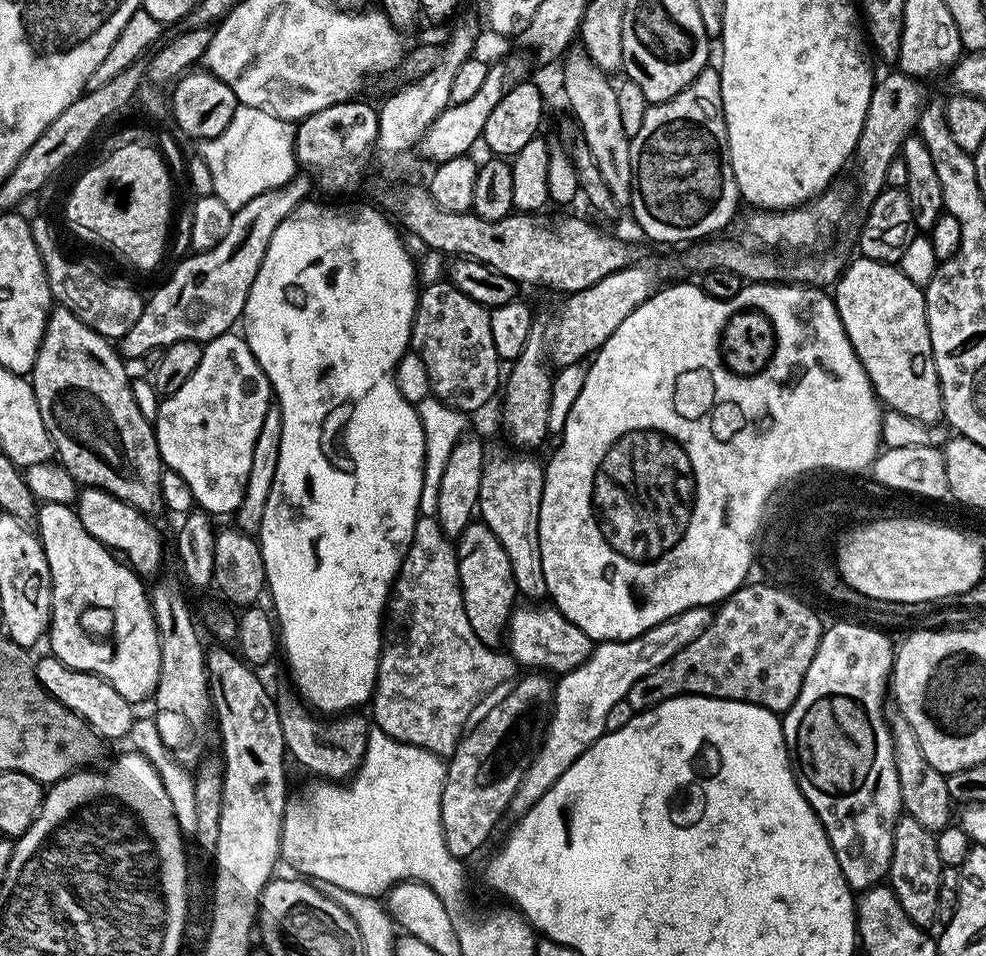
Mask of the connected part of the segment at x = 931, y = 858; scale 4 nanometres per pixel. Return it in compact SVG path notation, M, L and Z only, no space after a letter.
M901 815L894 826L894 846L892 847L892 861L890 870L886 877L887 883L896 896L896 901L900 903L901 910L920 928L931 929L931 924L937 923L936 911L938 910L938 886L942 878L942 870L945 865L940 863L940 855L936 849L936 837L926 826L921 826L919 822L914 822L914 818L908 815Z

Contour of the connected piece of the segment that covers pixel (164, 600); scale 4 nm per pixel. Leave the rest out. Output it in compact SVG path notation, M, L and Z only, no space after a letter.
M157 579L156 585L151 585L150 588L150 599L152 601L152 613L154 614L154 622L158 626L158 642L160 643L160 649L162 650L162 666L160 667L160 681L156 687L154 693L154 701L156 700L156 708L161 712L161 716L155 717L156 725L158 726L158 734L162 734L162 742L166 742L166 750L170 750L170 754L174 754L174 758L180 764L184 765L185 768L192 770L199 765L200 761L204 759L206 753L209 751L208 748L208 720L210 724L210 717L213 715L214 709L212 706L212 694L208 686L208 661L206 659L206 644L200 641L200 632L196 629L196 624L192 621L192 612L188 609L188 604L184 601L184 596L180 593L181 585L175 584L172 580L160 580Z

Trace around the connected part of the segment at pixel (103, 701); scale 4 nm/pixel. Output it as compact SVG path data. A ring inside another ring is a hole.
M45 654L34 664L38 682L55 700L62 702L62 706L69 708L71 712L78 714L100 737L101 741L120 740L131 737L132 727L138 719L137 709L110 686L110 682L103 680L101 676L95 676L82 670L74 670L66 666L58 657Z

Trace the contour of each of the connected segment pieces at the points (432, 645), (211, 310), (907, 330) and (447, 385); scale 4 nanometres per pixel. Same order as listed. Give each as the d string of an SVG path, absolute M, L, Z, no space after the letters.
M421 515L417 519L407 559L411 563L406 562L400 567L400 575L394 585L395 591L404 596L391 597L391 611L387 613L382 628L380 665L376 691L370 701L370 716L375 727L382 729L390 738L424 748L435 756L450 758L465 735L464 723L475 710L476 703L487 692L500 687L503 689L517 675L518 665L507 651L496 652L500 650L483 644L478 634L474 634L464 609L456 550L435 516Z
M297 174L282 187L268 190L266 194L258 194L258 198L250 198L250 202L246 202L246 206L235 209L230 222L230 231L226 233L226 238L222 238L222 242L218 242L218 246L205 252L193 251L192 256L186 257L173 270L172 277L152 297L149 295L145 299L144 309L138 322L134 322L134 326L130 326L130 330L119 341L120 355L129 361L139 361L147 352L155 348L169 348L174 342L183 340L207 342L218 338L224 332L233 331L237 327L238 321L243 317L246 298L250 294L250 286L254 286L254 278L258 278L258 270L262 266L262 258L266 258L266 250L270 246L270 238L274 238L274 230L278 230L280 223L299 204L303 204L309 199L308 191L311 188L314 188L312 177L307 174Z
M856 258L840 273L834 285L836 313L840 315L842 326L870 378L877 400L885 409L906 414L919 424L935 426L944 415L944 399L940 393L938 370L934 366L934 354L930 346L930 330L926 318L924 288L916 285L896 264L883 264L881 260Z
M451 282L425 284L419 289L410 348L426 366L431 395L454 410L473 414L501 391L502 361L490 335L490 311L474 298L466 298Z

